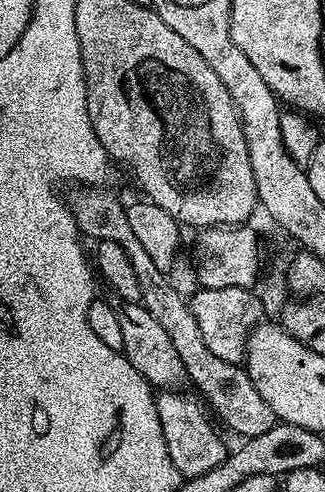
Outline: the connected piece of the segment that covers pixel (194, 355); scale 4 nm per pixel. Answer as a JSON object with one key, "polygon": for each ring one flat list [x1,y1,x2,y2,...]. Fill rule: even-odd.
{"polygon":[[106,188,78,189,82,190,71,192,68,205,78,225,79,235,87,239,94,238,93,240,112,240,120,244,120,248,124,248,128,260,132,260,136,280,140,280,142,305,148,308,148,312,152,312,152,316,156,316,156,321,164,328,164,332,168,332,172,345,176,348,176,356,180,356,180,364,184,364,186,369,189,385,195,386,193,389,200,395,201,401,209,408,213,417,219,423,222,421,228,429,242,434,243,439,268,432,268,428,276,425,272,408,268,408,268,400,264,400,264,396,256,392,256,384,252,384,252,380,239,363,220,360,220,356,212,356,212,352,208,352,208,344,204,344,204,336,200,336,196,316,192,316,187,299,178,295,177,288,166,279,169,277,158,270,156,264,152,264,148,251,140,245,140,240,136,240,132,228,128,225,124,202,116,195,102,190]]}

